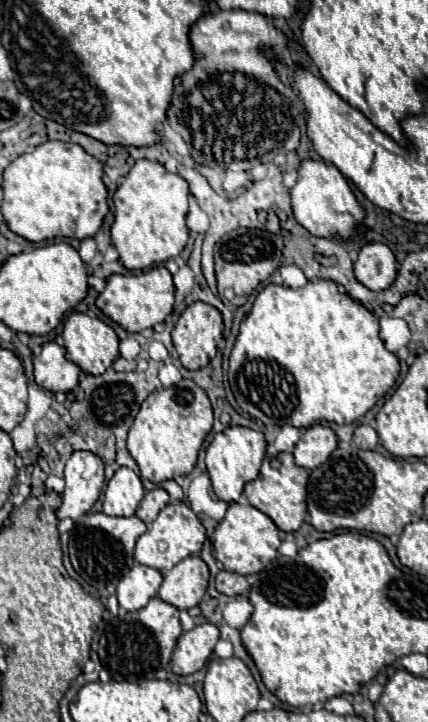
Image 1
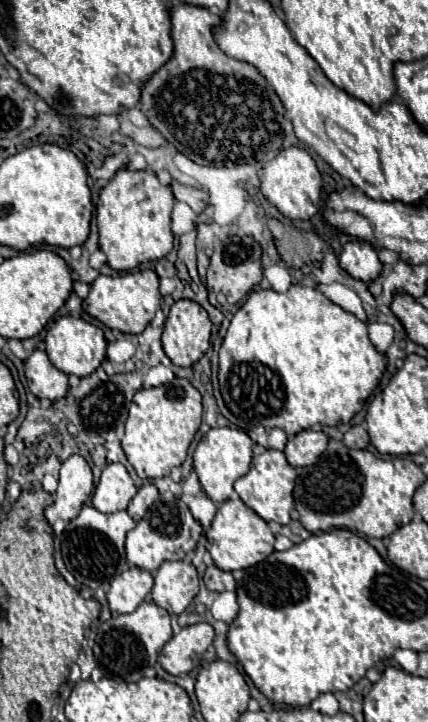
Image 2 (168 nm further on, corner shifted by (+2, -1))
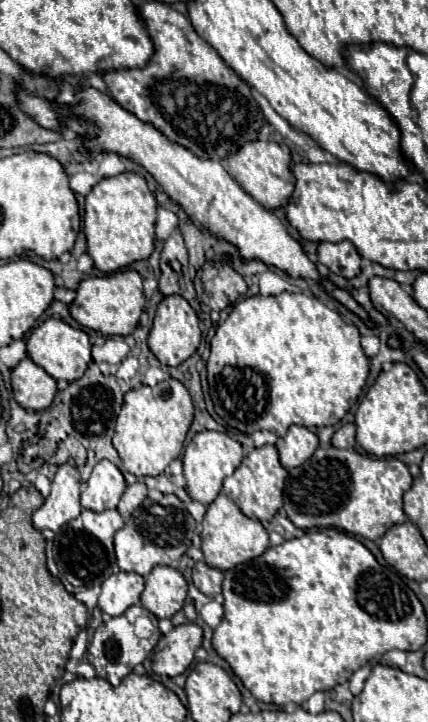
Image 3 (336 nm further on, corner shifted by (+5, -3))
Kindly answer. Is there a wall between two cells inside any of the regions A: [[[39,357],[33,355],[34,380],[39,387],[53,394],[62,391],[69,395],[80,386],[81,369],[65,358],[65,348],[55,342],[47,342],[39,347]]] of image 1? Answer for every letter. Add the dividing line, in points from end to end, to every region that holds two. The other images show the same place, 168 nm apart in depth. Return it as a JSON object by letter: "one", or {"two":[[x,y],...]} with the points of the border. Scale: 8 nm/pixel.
{"A":"one"}

